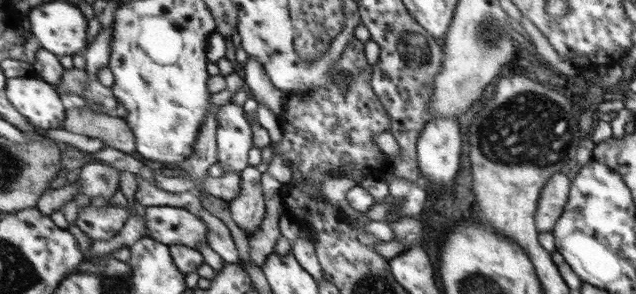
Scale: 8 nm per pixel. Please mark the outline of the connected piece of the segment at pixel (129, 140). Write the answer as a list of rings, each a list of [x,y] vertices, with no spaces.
[[[83,107],[73,108],[67,111],[67,115],[62,127],[66,131],[97,137],[107,143],[107,147],[127,154],[135,153],[135,138],[123,119]]]

